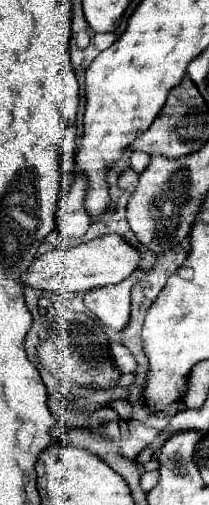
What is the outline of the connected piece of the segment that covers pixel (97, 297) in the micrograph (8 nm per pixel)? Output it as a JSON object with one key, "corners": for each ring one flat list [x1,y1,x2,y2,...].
{"corners":[[131,275,129,279,125,279,117,285,105,285,105,287,87,291,83,295,85,307,111,329,123,331,129,321,129,311,131,311,129,293,131,293,131,283,135,279,137,279,137,275]]}

